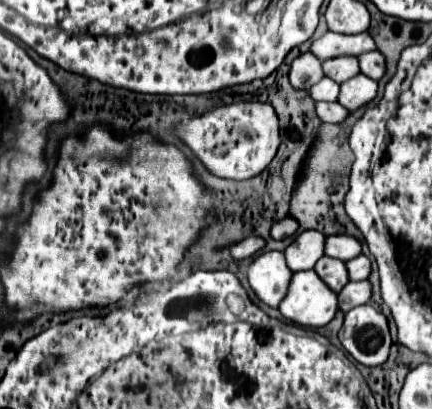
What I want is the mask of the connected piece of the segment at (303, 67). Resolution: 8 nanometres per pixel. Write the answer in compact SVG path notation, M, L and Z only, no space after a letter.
M303 53L295 57L289 69L289 79L295 89L309 89L319 79L323 79L321 61L313 53Z

